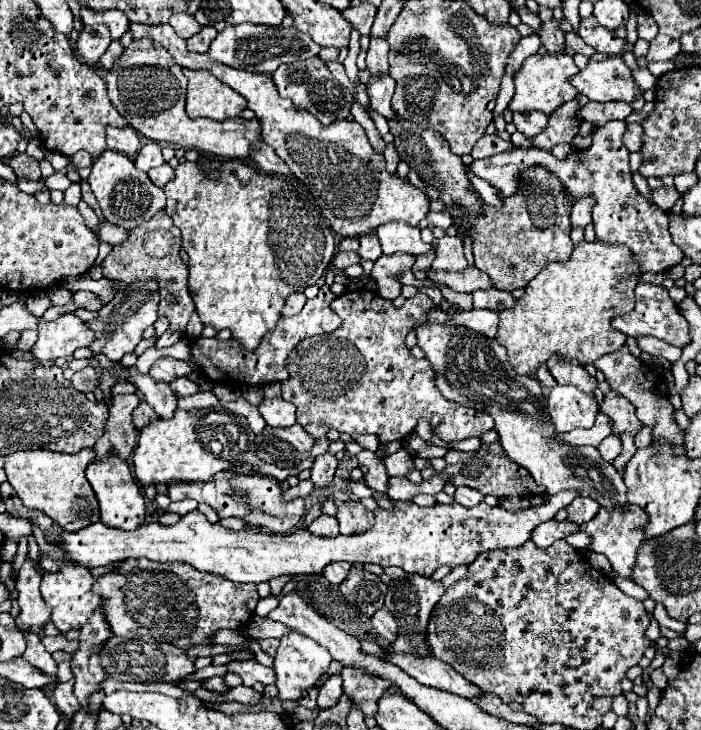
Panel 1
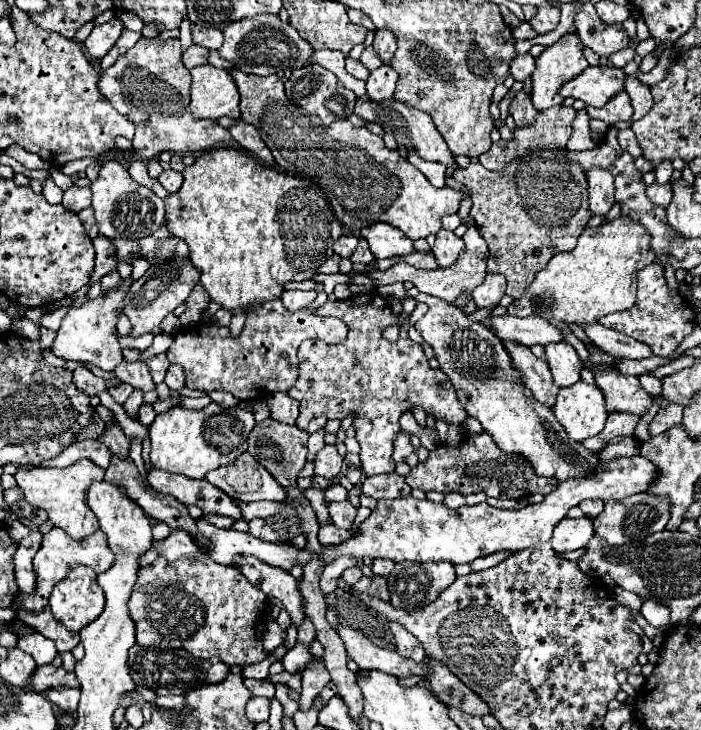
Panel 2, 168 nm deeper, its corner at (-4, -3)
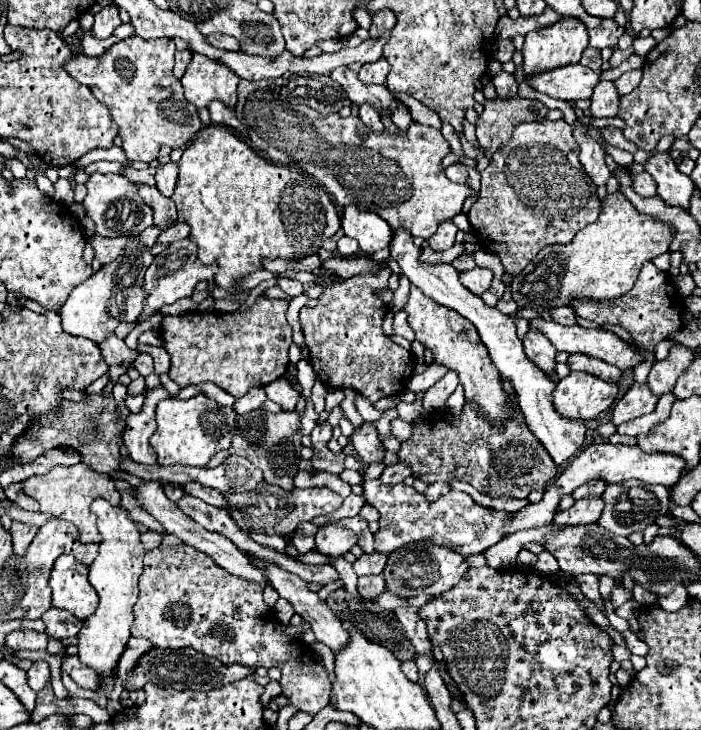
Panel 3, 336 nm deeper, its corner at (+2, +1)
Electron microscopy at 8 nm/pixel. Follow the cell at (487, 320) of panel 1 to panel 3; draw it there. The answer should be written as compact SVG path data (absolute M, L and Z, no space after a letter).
M533 319L529 321L531 327L535 329L541 329L543 335L555 345L557 351L567 351L567 353L585 353L585 355L591 355L591 357L597 357L609 365L615 365L617 369L621 371L627 371L627 369L635 369L637 365L641 365L645 359L633 349L629 347L625 341L621 341L617 335L609 333L609 331L601 331L601 329L585 329L585 327L579 327L579 325L573 325L573 327L563 327L563 325L557 325L555 321L545 321L545 319Z

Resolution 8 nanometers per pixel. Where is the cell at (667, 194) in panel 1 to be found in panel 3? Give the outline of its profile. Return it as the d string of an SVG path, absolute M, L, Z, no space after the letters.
M641 171L637 175L631 175L631 181L633 181L633 191L637 195L641 195L641 197L653 197L653 195L657 195L655 181L653 181L653 177L649 177L649 173Z

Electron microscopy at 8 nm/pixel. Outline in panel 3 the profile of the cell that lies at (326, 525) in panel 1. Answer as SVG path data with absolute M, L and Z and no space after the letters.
M327 525L317 531L315 541L317 549L325 555L345 555L357 543L357 537L351 529L341 525Z

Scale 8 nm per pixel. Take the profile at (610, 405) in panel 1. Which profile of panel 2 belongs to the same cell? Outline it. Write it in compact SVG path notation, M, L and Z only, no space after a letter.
M615 369L597 373L595 385L605 395L607 413L629 413L641 417L649 413L653 405L653 397L641 387L637 377L621 375Z

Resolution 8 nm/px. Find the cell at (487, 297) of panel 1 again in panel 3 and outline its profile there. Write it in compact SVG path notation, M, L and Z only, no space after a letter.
M475 267L475 269L471 269L471 271L459 273L459 279L461 279L463 287L467 287L471 293L481 295L481 293L485 293L485 291L489 289L491 279L493 279L493 273L491 273L491 269Z

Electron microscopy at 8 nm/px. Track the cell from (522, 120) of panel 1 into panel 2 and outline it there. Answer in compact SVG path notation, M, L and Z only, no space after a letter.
M525 91L517 93L517 97L513 99L509 111L511 111L511 117L515 119L517 127L527 127L527 125L531 125L531 121L535 121L535 119L537 119L537 113L539 113L539 111L533 107L531 97L529 97Z

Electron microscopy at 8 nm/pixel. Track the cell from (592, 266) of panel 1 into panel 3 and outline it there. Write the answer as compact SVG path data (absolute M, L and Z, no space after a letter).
M621 191L609 193L601 201L601 213L599 213L599 219L595 223L581 229L573 237L571 243L549 245L549 247L541 249L529 261L529 265L517 277L513 277L511 295L513 295L515 303L519 305L517 313L521 317L539 317L541 311L549 311L549 309L555 309L555 307L561 307L561 305L569 305L571 297L611 301L611 299L617 299L617 297L625 295L635 285L643 263L669 251L669 245L671 245L673 235L675 235L673 231L675 231L673 225L669 225L669 223L665 223L657 217L649 217L649 215L639 213Z

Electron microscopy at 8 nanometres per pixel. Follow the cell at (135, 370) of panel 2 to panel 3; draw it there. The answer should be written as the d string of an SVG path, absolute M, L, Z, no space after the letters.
M111 333L103 343L99 343L99 349L101 349L101 355L105 357L107 365L121 365L121 363L125 363L125 361L133 363L135 357L139 355L137 351L129 349L129 347L125 345L125 341L117 339L115 333Z

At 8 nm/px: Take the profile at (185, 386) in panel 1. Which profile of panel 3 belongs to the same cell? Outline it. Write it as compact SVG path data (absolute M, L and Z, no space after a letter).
M137 343L137 353L147 353L147 355L153 357L155 373L157 375L169 371L169 355L167 355L167 351L163 347L153 347L153 345L141 345L141 343Z

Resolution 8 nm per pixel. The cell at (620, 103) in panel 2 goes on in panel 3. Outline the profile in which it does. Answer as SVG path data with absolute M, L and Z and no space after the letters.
M599 81L591 95L591 115L593 117L615 117L617 115L619 93L611 81Z

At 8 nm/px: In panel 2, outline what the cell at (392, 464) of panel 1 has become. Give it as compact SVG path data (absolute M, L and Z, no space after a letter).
M399 431L397 433L397 439L395 439L395 451L393 451L393 461L395 463L405 463L405 457L409 457L413 453L413 447L411 447L411 441L409 437Z

